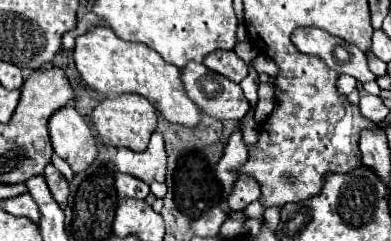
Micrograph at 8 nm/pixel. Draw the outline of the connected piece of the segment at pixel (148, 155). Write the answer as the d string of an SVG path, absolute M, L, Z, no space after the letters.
M155 132L145 152L133 152L129 148L117 148L115 166L119 172L133 174L145 184L165 182L165 146L163 136Z

